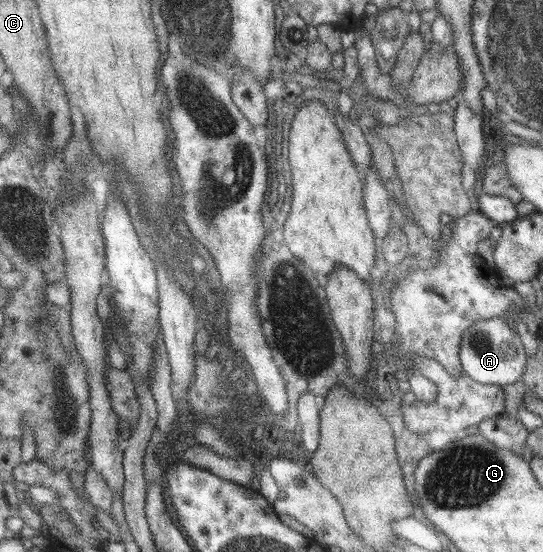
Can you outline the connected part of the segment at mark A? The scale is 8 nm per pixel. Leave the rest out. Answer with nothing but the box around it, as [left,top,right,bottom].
[458,318,526,386]

